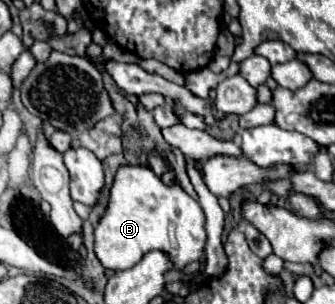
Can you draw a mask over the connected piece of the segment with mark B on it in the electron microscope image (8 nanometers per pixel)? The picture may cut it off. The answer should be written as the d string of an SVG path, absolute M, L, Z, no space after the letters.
M126 165L116 173L108 209L94 231L96 255L104 267L122 271L136 265L148 251L160 249L172 255L172 261L180 271L190 263L190 259L200 261L204 257L204 221L206 217L198 201L186 195L178 183L176 187L164 187L160 177L156 177L150 169Z

